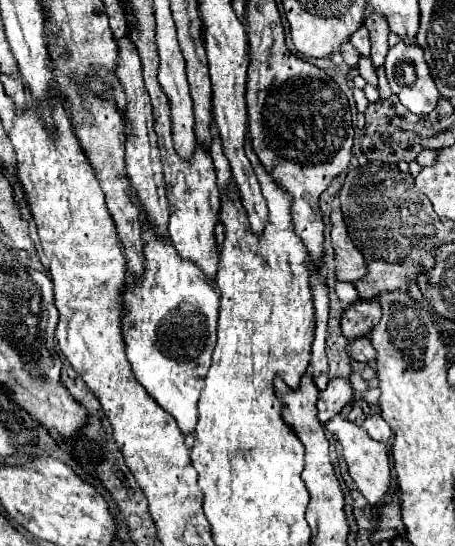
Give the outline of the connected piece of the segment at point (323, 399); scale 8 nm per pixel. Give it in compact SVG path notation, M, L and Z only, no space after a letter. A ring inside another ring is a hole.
M346 377L330 379L328 387L318 397L318 419L322 423L332 419L334 415L340 413L340 409L348 401L352 401L352 397L354 397L354 387L352 387L350 379L346 379Z

